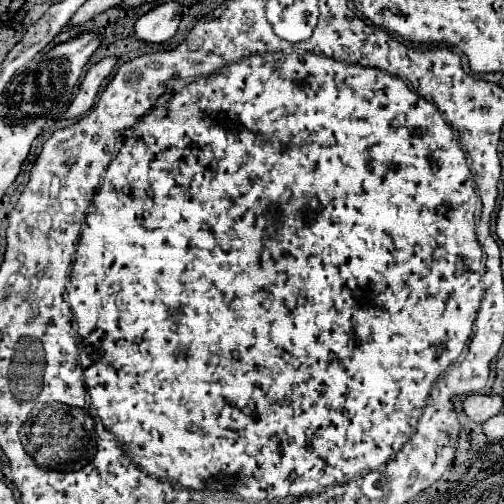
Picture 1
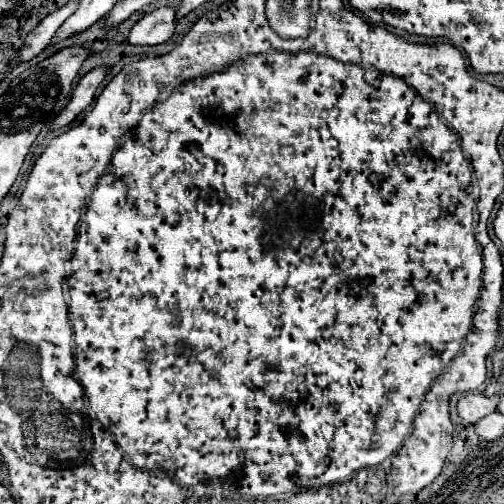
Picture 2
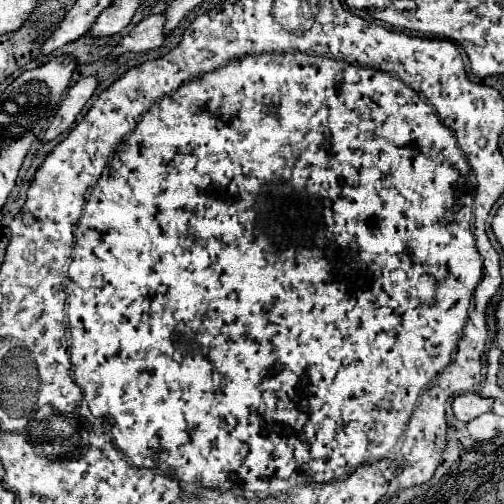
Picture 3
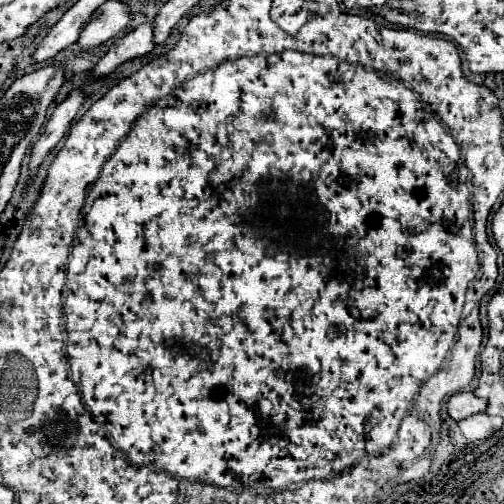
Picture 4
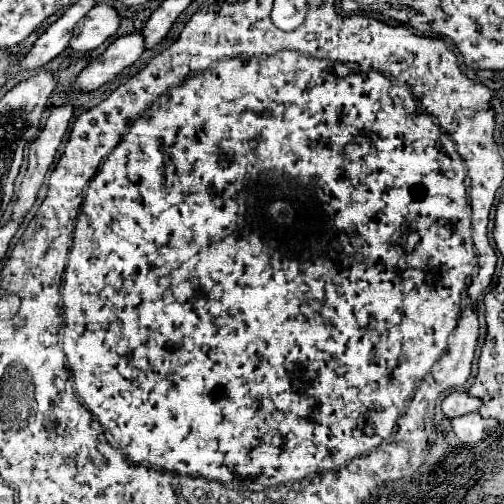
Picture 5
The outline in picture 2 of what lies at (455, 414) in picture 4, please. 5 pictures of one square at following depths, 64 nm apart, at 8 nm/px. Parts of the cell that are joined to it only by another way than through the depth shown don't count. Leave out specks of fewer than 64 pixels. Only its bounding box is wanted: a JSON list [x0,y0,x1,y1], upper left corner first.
[458,394,498,424]

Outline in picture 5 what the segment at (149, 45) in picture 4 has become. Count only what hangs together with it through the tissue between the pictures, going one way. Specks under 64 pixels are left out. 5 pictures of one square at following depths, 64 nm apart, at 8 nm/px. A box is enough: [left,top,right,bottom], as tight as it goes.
[76,32,146,90]

